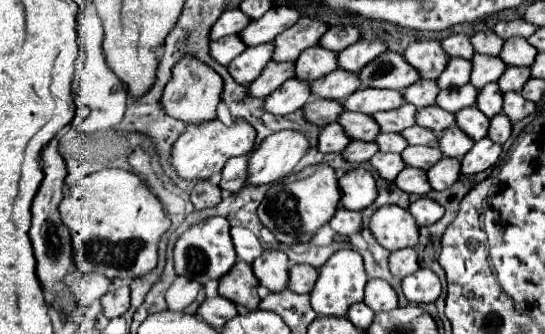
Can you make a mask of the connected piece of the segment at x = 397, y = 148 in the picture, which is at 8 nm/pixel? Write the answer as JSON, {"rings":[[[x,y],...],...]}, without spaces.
{"rings":[[[380,133],[376,137],[376,143],[380,151],[392,151],[392,153],[402,153],[408,147],[408,141],[400,133]]]}

